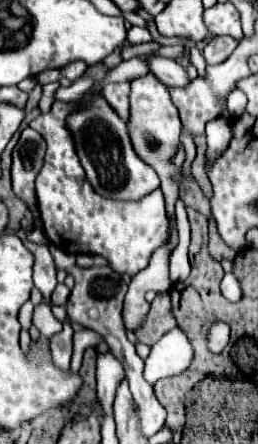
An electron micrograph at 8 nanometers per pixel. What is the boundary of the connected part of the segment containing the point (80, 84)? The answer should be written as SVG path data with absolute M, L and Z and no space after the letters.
M79 78L79 80L75 80L69 88L59 88L59 90L55 92L55 98L57 98L57 100L75 102L75 100L83 98L83 94L93 86L93 82L95 82L95 80L91 80L91 78Z

